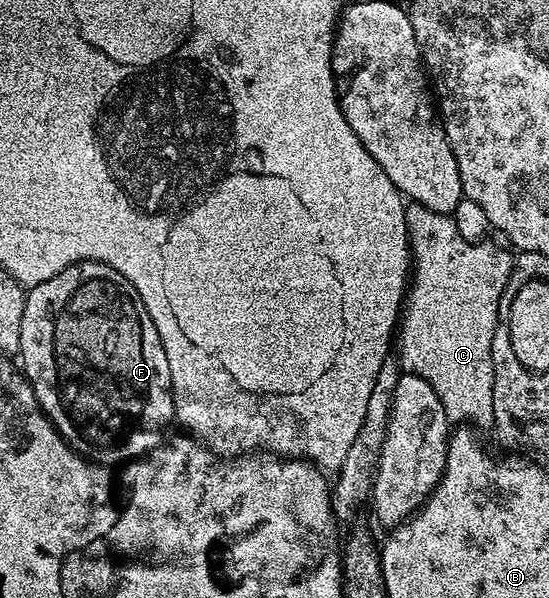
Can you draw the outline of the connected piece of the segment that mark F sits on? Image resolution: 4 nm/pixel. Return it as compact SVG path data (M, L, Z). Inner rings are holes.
M74 262L64 272L56 272L52 280L44 280L40 284L26 290L24 304L24 320L20 320L20 344L18 345L20 369L26 376L27 382L34 389L36 400L41 404L46 417L58 430L58 434L79 454L99 464L125 464L135 458L144 458L157 446L163 445L162 433L169 428L174 417L174 389L172 388L172 372L168 372L168 356L164 352L164 344L160 340L160 332L156 332L156 324L136 288L116 268L103 262Z

